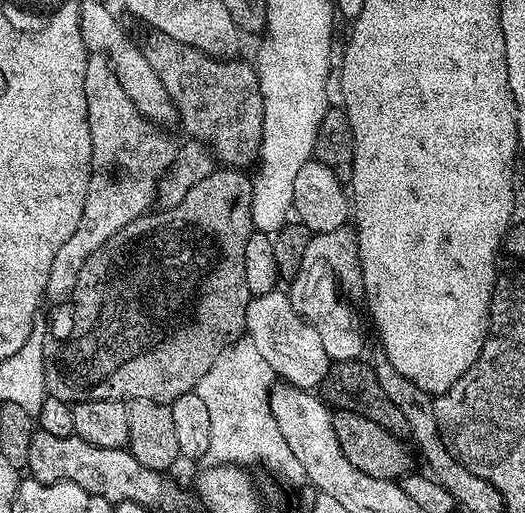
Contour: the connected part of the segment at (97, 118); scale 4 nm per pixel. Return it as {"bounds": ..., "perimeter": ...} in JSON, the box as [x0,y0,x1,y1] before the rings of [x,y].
{"bounds":[46,57,177,301],"perimeter":[[[91,57],[87,60],[85,73],[85,105],[87,106],[87,120],[89,121],[89,141],[91,142],[91,176],[85,209],[81,213],[79,228],[57,249],[57,257],[53,257],[53,265],[49,269],[49,281],[46,294],[55,301],[70,296],[79,283],[79,274],[87,263],[90,255],[98,256],[103,246],[115,234],[126,232],[136,221],[142,220],[152,210],[159,194],[159,183],[173,165],[177,143],[174,143],[156,124],[148,122],[134,107],[133,101],[126,95],[112,71],[111,64],[106,58]]]}

